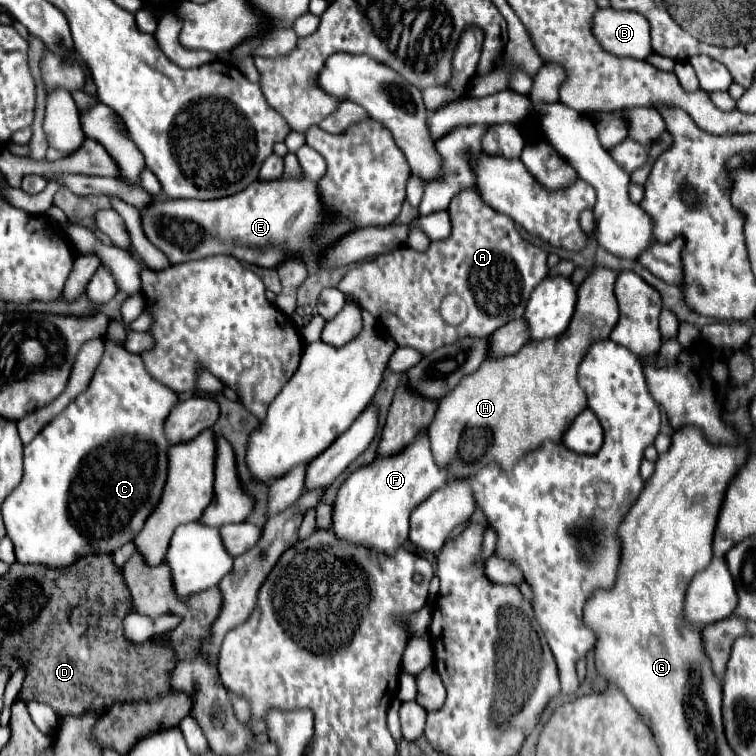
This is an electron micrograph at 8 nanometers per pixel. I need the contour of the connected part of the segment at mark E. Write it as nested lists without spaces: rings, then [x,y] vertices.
[[[301,146],[297,150],[297,160],[301,164],[303,174],[299,178],[277,178],[277,180],[257,180],[247,190],[219,198],[219,200],[157,200],[149,208],[143,210],[143,230],[153,246],[167,254],[171,264],[181,264],[189,260],[201,260],[207,256],[229,254],[241,262],[257,264],[263,268],[277,268],[289,258],[301,258],[307,266],[319,268],[317,262],[321,254],[341,240],[345,234],[355,230],[355,224],[341,214],[329,214],[319,200],[317,182],[323,178],[327,166],[323,156],[311,146]]]

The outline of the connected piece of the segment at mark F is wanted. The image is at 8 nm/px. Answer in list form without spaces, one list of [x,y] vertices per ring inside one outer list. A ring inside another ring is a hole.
[[[423,428],[423,430],[419,430],[417,438],[407,448],[403,448],[399,454],[379,456],[371,464],[357,468],[345,480],[345,484],[341,486],[337,500],[333,504],[333,526],[331,526],[331,530],[335,532],[337,538],[343,538],[347,542],[355,542],[355,544],[365,546],[365,548],[377,548],[379,552],[393,554],[409,536],[409,516],[415,510],[415,506],[419,506],[419,502],[429,498],[429,494],[435,492],[437,488],[441,488],[447,480],[449,480],[449,470],[435,464],[431,448],[429,448],[427,428]]]

